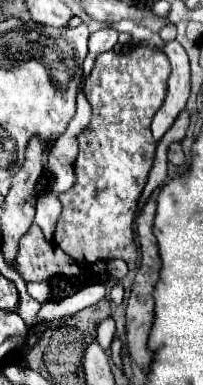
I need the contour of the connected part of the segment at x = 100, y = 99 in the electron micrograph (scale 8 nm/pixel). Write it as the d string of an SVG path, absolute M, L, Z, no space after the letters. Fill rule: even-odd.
M135 45L127 51L105 51L95 59L95 67L85 81L91 123L77 137L79 153L73 163L77 181L69 191L57 195L63 209L53 239L79 265L91 265L99 259L123 259L131 271L137 267L131 225L137 199L153 165L157 145L149 125L163 103L169 73L167 55L149 45Z

